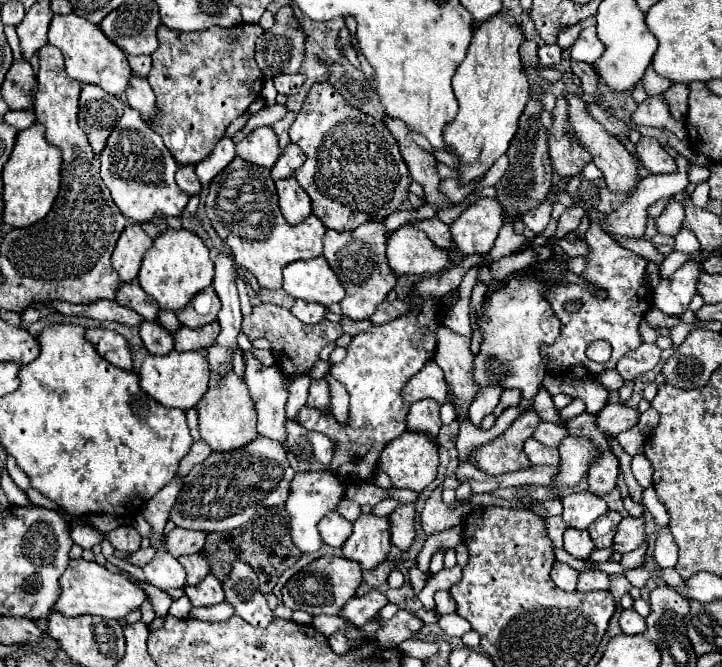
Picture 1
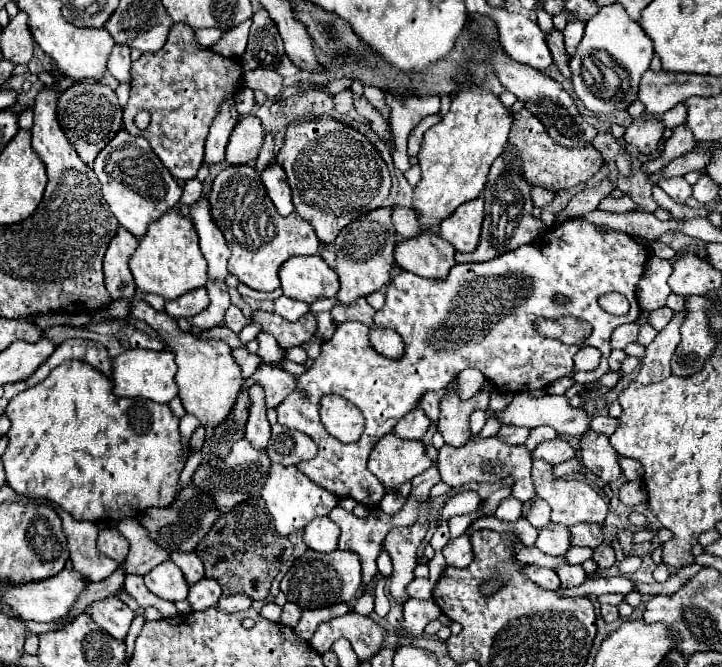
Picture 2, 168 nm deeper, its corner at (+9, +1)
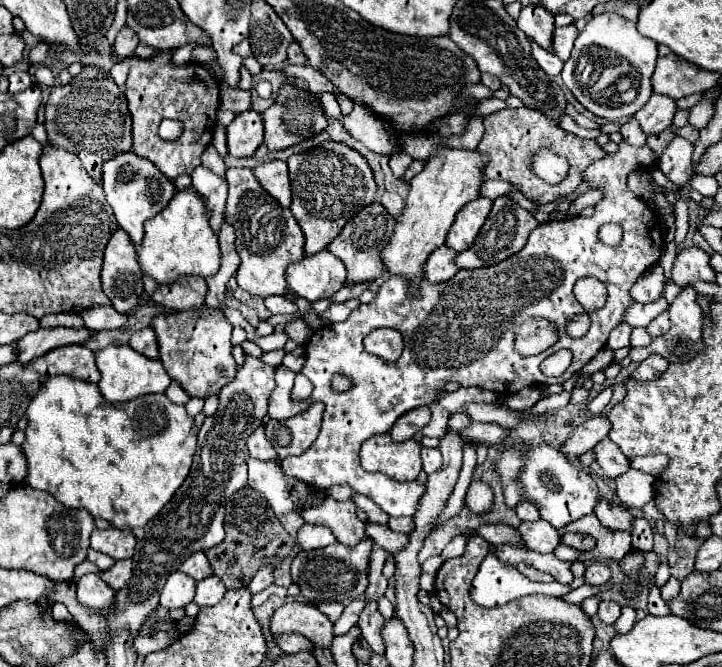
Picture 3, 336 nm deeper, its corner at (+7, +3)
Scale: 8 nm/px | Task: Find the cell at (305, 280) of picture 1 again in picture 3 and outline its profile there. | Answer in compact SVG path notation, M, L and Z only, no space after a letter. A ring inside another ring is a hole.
M325 249L287 267L289 289L307 301L331 297L345 285L345 277L345 265Z

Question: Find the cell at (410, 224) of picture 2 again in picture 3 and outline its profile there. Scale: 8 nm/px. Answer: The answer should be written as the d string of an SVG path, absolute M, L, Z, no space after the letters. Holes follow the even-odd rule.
M385 193L385 195L381 197L381 203L385 205L387 213L393 215L395 219L403 213L403 207L405 207L405 201L403 201L399 195L395 195L395 193Z

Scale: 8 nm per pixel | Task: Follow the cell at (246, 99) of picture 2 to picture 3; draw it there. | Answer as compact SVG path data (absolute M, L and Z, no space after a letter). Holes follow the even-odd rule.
M221 89L221 109L231 109L235 113L247 111L251 107L251 91L243 89Z

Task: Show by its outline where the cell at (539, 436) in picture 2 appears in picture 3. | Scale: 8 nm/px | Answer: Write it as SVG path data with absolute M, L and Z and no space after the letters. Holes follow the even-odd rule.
M522 500L515 510L521 521L537 521L539 519L539 509L535 507L533 501Z

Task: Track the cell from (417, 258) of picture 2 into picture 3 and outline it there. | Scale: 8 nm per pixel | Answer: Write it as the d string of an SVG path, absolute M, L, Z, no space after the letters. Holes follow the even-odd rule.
M441 245L441 247L437 247L431 255L429 255L429 259L427 259L427 263L423 265L423 273L425 273L425 279L429 279L431 283L443 283L443 281L447 281L447 279L451 279L459 269L457 269L457 265L455 265L455 251L453 249L449 249L449 247L445 247L445 245Z

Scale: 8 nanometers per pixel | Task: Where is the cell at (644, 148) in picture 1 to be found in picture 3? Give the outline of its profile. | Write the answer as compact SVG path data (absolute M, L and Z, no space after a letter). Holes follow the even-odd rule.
M653 93L651 99L645 103L645 107L635 115L635 119L639 121L641 131L647 137L651 137L651 135L659 135L673 123L675 111L677 111L677 107L675 107L673 99Z

